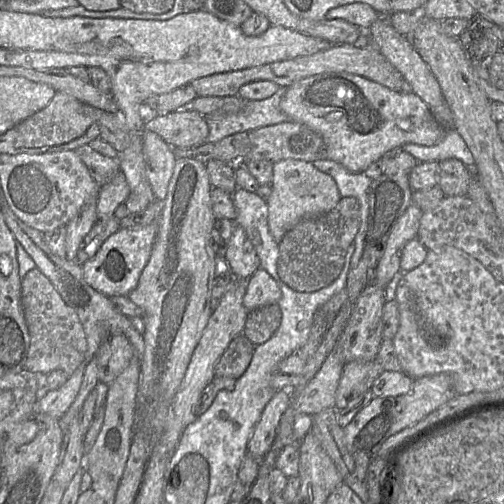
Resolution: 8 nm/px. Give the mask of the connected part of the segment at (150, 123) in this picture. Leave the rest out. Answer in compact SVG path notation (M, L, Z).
M179 109L166 115L148 116L145 131L153 131L171 147L192 148L204 144L209 127L202 114Z

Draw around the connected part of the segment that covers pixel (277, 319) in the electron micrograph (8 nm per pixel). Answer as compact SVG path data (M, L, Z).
M277 303L250 311L247 315L243 335L255 346L268 341L280 326L282 314Z

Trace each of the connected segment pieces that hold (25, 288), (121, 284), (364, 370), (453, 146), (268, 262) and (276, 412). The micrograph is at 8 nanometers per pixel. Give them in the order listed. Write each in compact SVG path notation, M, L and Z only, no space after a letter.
M38 269L30 270L21 281L21 303L29 332L25 369L30 373L48 374L62 370L67 376L83 363L87 340L76 311L67 305L51 281Z
M153 222L140 228L121 228L108 237L94 256L82 264L84 280L98 292L111 296L127 296L139 282L148 264L158 234L159 223Z
M376 360L345 363L336 390L335 408L344 409L351 400L371 389L383 370Z
M447 129L443 140L433 146L407 143L402 148L417 162L440 162L455 158L473 170L473 155L461 135L454 129Z
M238 188L232 195L237 211L235 224L240 225L252 242L264 269L278 283L277 261L279 244L272 237L268 226L268 205L256 193Z
M278 390L267 403L247 444L247 453L261 461L270 450L281 416L290 405L289 390Z

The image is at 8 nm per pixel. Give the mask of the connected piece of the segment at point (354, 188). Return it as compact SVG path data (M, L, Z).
M317 160L313 162L313 165L316 169L334 179L341 197L354 197L360 205L360 227L355 237L355 251L350 261L350 270L352 270L358 265L363 253L369 212L367 191L372 180L364 172L351 172L332 160Z

